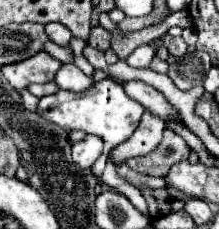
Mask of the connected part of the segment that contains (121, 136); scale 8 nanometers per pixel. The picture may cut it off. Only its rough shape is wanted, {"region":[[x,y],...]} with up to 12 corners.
{"region":[[110,79],[42,97],[38,115],[62,129],[124,143],[144,107]]}

